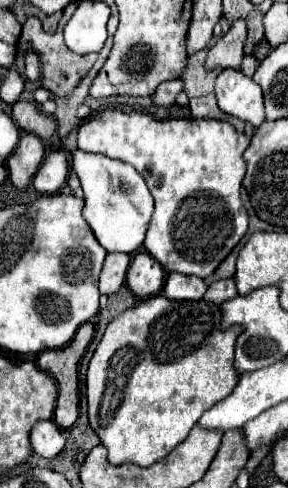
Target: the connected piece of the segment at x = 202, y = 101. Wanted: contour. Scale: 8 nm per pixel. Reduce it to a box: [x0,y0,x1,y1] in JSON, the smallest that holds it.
[189,94,243,130]

